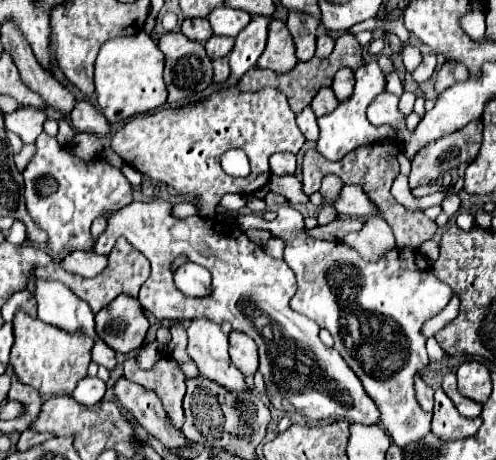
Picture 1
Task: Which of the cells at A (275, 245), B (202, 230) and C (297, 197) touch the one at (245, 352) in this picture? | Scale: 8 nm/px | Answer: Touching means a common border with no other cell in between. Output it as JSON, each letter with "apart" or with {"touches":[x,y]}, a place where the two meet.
{"A":"apart","B":{"touches":[253,341]},"C":"apart"}

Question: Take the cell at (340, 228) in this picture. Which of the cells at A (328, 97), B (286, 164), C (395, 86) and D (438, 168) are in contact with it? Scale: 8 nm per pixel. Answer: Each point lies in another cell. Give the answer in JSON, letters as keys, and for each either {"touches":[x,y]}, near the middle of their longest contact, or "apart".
{"A":"apart","B":"apart","C":"apart","D":"apart"}

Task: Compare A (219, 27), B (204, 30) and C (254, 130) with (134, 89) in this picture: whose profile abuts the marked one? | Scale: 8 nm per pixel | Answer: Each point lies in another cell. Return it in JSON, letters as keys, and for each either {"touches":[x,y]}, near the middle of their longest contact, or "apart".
{"A":"apart","B":"apart","C":{"touches":[140,114]}}

